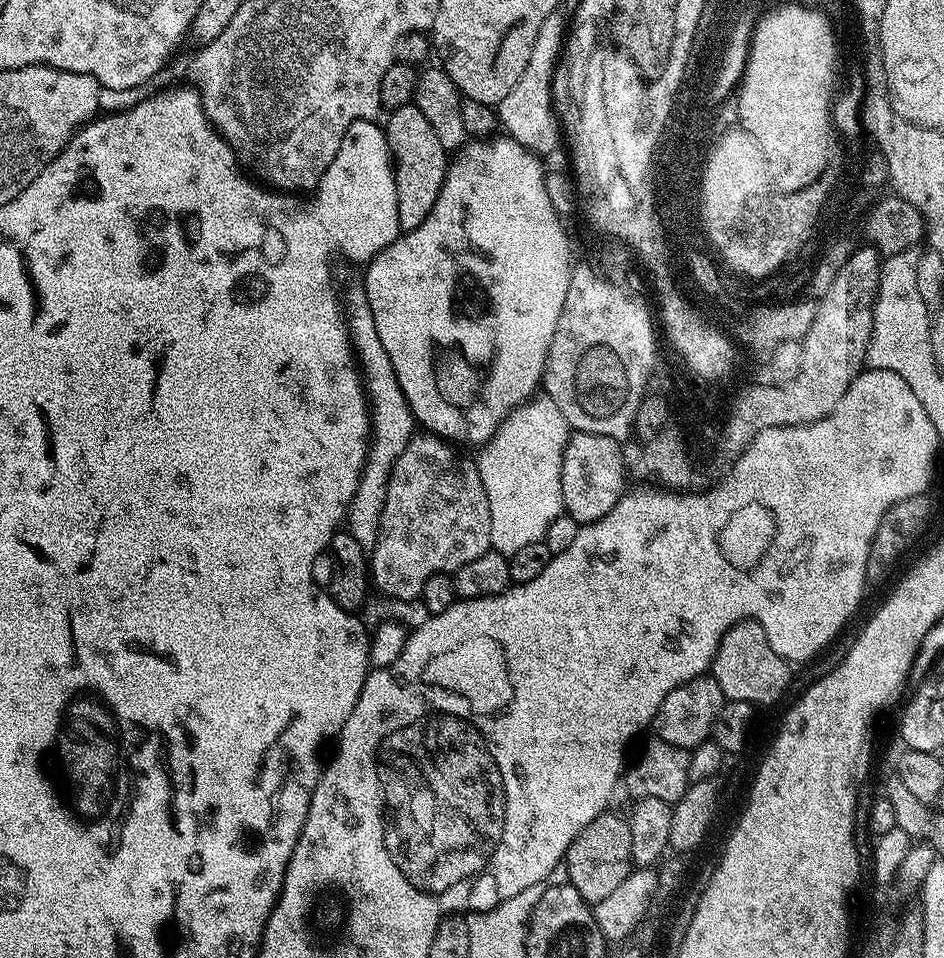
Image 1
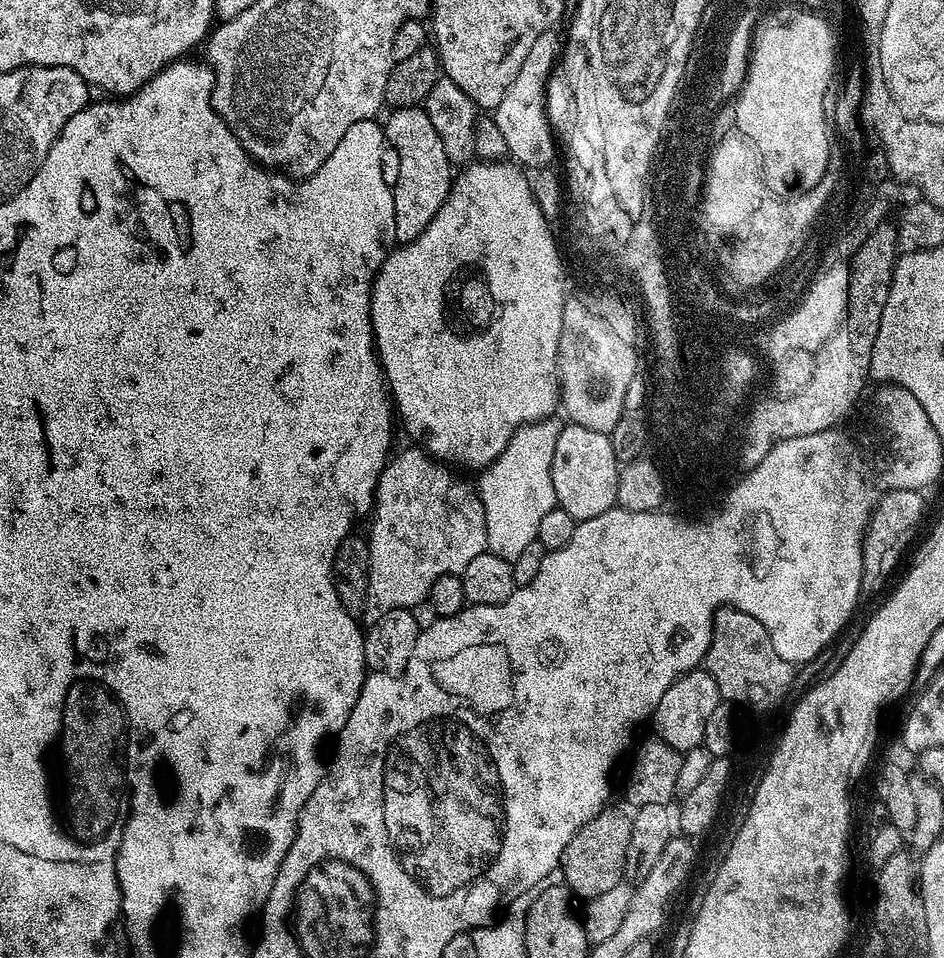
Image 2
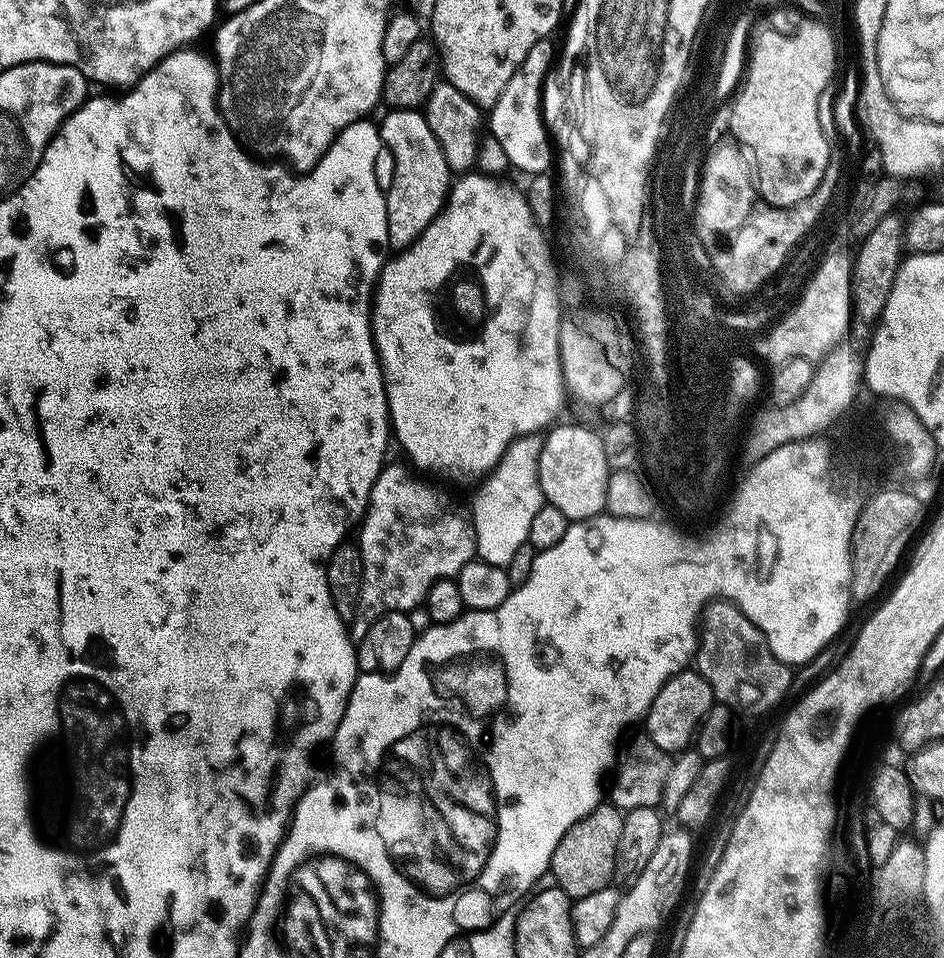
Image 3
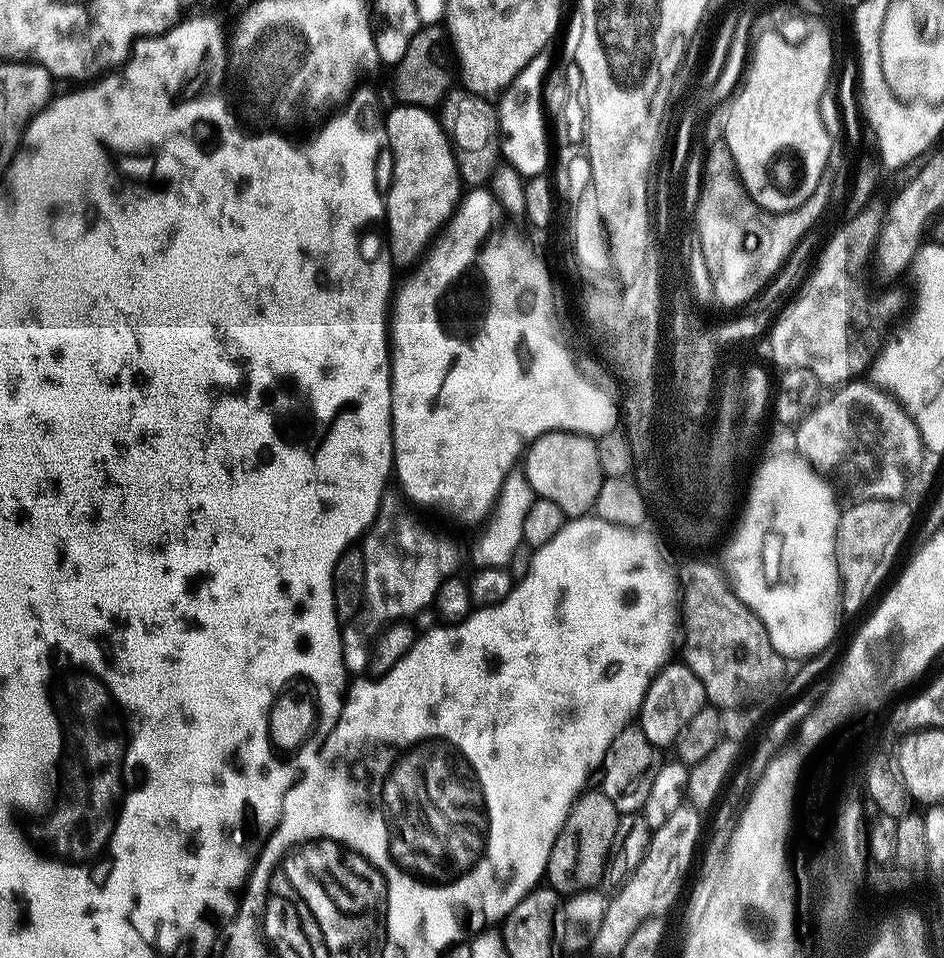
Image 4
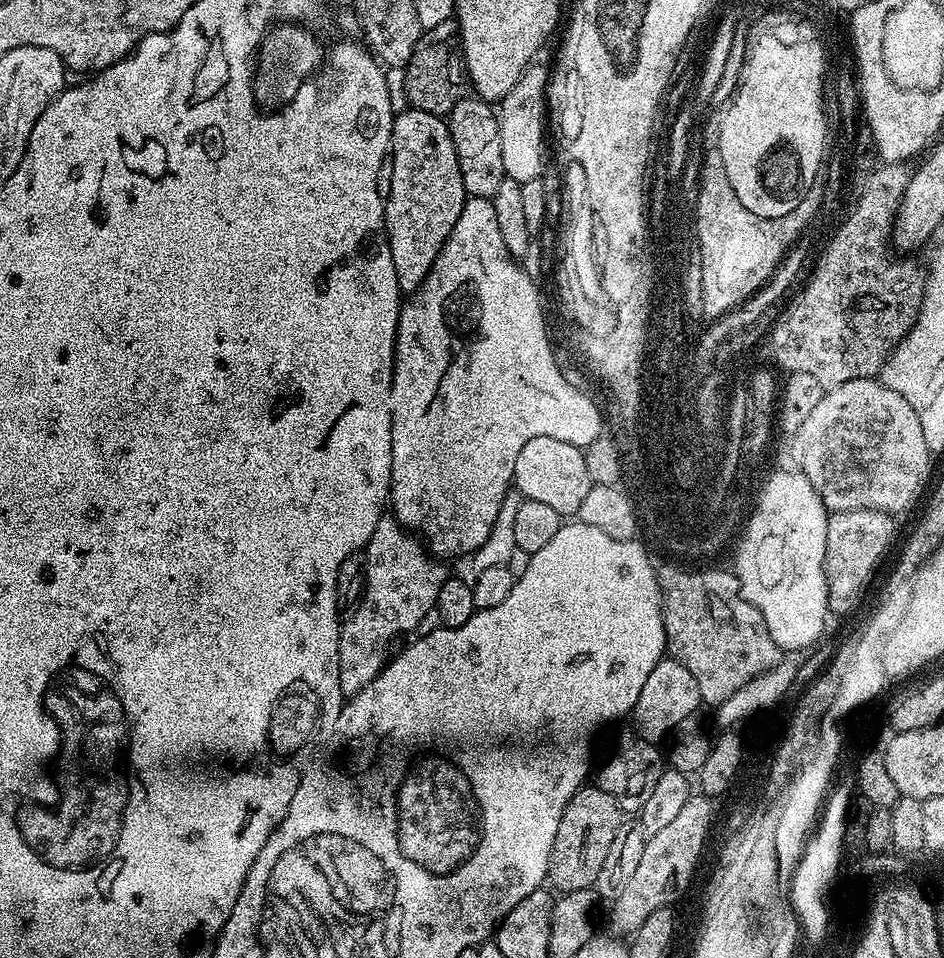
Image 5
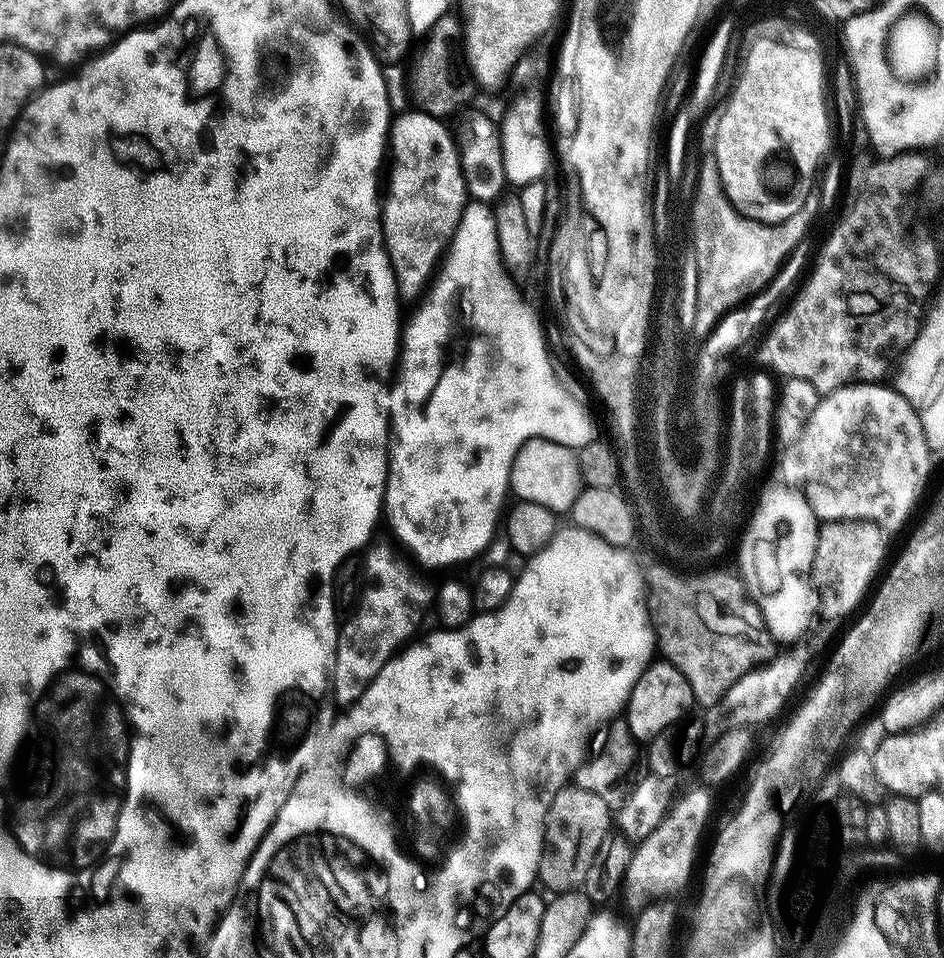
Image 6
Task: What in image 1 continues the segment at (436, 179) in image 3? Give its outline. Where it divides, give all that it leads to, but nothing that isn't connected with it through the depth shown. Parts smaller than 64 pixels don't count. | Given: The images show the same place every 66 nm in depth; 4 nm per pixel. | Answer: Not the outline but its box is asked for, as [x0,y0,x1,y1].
[386,103,449,233]

